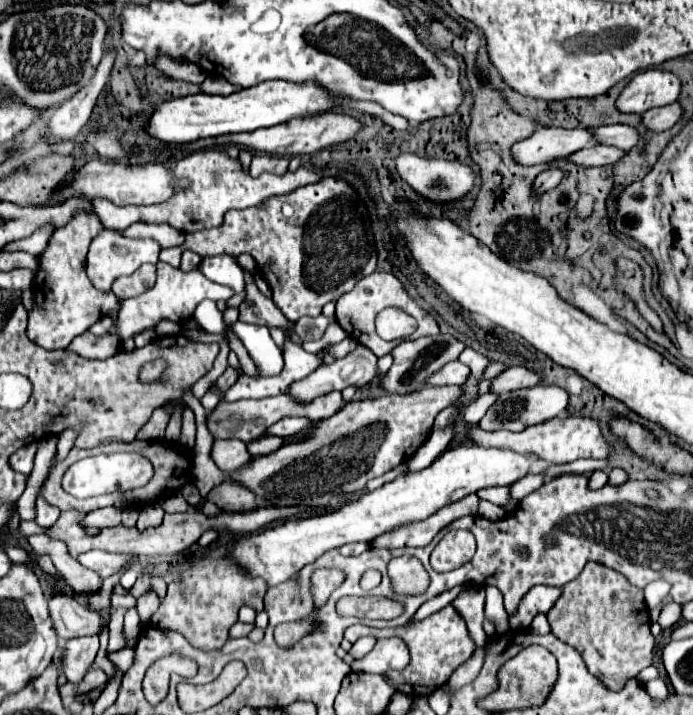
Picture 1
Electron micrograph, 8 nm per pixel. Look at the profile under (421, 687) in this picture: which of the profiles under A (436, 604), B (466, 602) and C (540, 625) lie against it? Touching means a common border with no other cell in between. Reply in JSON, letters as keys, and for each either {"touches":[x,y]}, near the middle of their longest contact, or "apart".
{"A":{"touches":[430,615]},"B":{"touches":[459,614]},"C":"apart"}

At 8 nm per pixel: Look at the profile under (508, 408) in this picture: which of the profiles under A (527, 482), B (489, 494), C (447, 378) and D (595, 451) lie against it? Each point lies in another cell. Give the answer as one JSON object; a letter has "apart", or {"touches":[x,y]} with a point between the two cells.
{"A":"apart","B":"apart","C":"apart","D":{"touches":[517,431]}}

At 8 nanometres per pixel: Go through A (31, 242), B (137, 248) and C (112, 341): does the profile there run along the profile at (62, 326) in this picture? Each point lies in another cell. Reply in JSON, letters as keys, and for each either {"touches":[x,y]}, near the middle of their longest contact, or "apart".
{"A":{"touches":[47,242]},"B":{"touches":[86,266]},"C":{"touches":[76,337]}}

